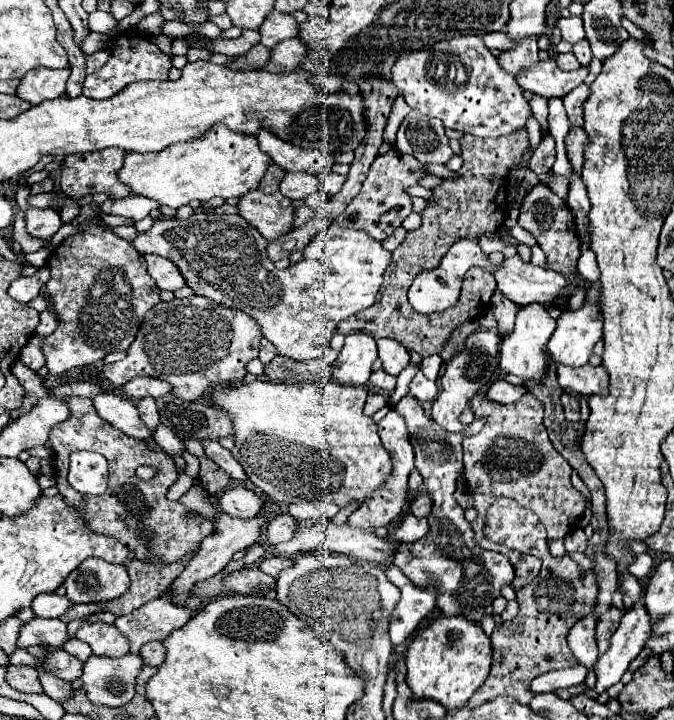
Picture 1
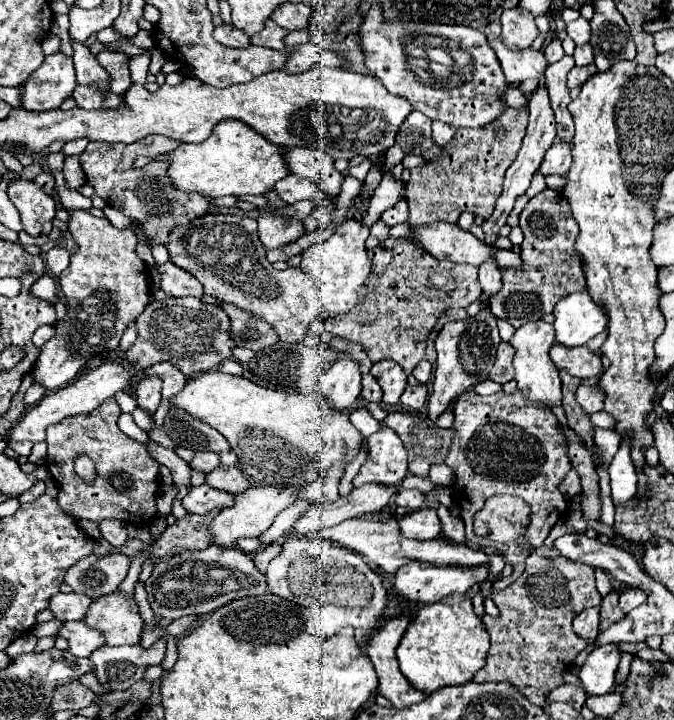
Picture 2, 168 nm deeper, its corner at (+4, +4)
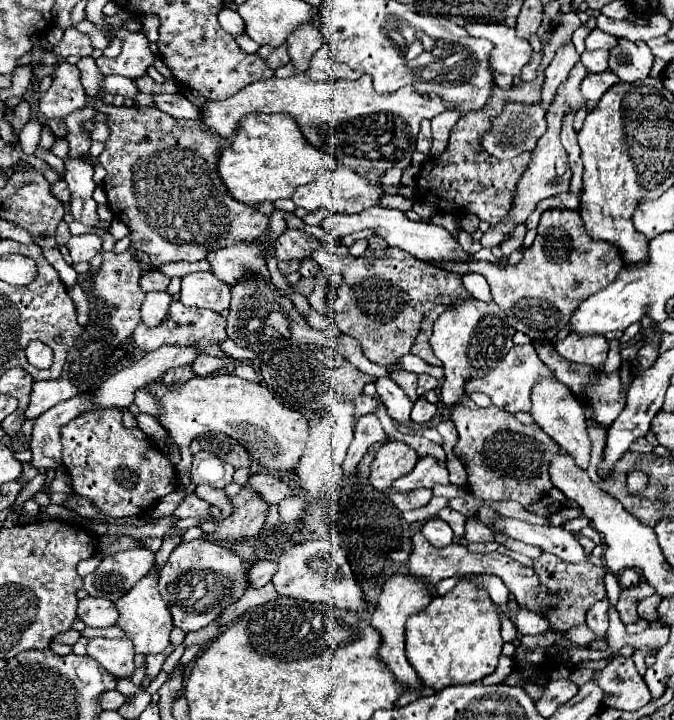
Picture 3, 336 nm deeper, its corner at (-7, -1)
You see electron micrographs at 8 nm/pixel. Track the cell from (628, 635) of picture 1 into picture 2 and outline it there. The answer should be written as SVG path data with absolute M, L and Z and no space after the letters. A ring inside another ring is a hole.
M602 645L590 653L590 657L578 673L582 689L588 697L610 693L620 657L622 651L618 651L616 645Z

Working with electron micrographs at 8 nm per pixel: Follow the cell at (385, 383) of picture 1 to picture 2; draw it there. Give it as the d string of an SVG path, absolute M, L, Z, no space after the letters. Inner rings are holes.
M368 373L362 377L362 399L364 401L370 401L370 403L382 403L382 393L380 393L380 385L378 381Z

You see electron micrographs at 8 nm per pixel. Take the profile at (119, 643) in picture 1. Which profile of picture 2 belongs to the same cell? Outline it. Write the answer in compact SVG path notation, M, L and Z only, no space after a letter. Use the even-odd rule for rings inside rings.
M114 591L92 601L84 623L98 629L106 637L106 645L136 645L142 639L144 619L132 595Z

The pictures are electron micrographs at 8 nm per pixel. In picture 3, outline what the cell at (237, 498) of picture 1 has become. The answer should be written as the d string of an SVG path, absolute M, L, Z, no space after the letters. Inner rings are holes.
M189 494L173 514L175 514L177 518L187 518L187 516L209 518L209 516L211 516L211 514L209 514L209 508L211 508L211 506L207 506L207 502L203 502L203 500L197 498L195 494Z

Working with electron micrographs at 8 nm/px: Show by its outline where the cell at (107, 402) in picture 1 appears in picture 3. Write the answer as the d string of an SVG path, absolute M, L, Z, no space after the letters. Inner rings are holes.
M197 484L193 492L195 492L195 494L199 494L199 498L201 498L201 500L205 500L205 502L209 502L209 504L217 506L217 508L221 510L221 516L219 516L219 518L223 518L223 516L231 514L231 504L229 504L229 498L225 496L225 492L223 492L223 490L217 490L217 488L207 486L207 484Z

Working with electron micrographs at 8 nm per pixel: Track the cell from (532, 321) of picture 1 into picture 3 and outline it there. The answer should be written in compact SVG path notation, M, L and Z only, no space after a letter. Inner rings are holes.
M551 376L539 378L535 382L535 386L531 390L531 416L543 430L547 430L547 434L551 434L551 438L555 438L555 442L559 442L559 446L563 446L571 454L571 458L575 460L575 464L579 468L585 470L589 466L591 440L587 436L583 408L563 382L559 382L557 378L551 378Z

